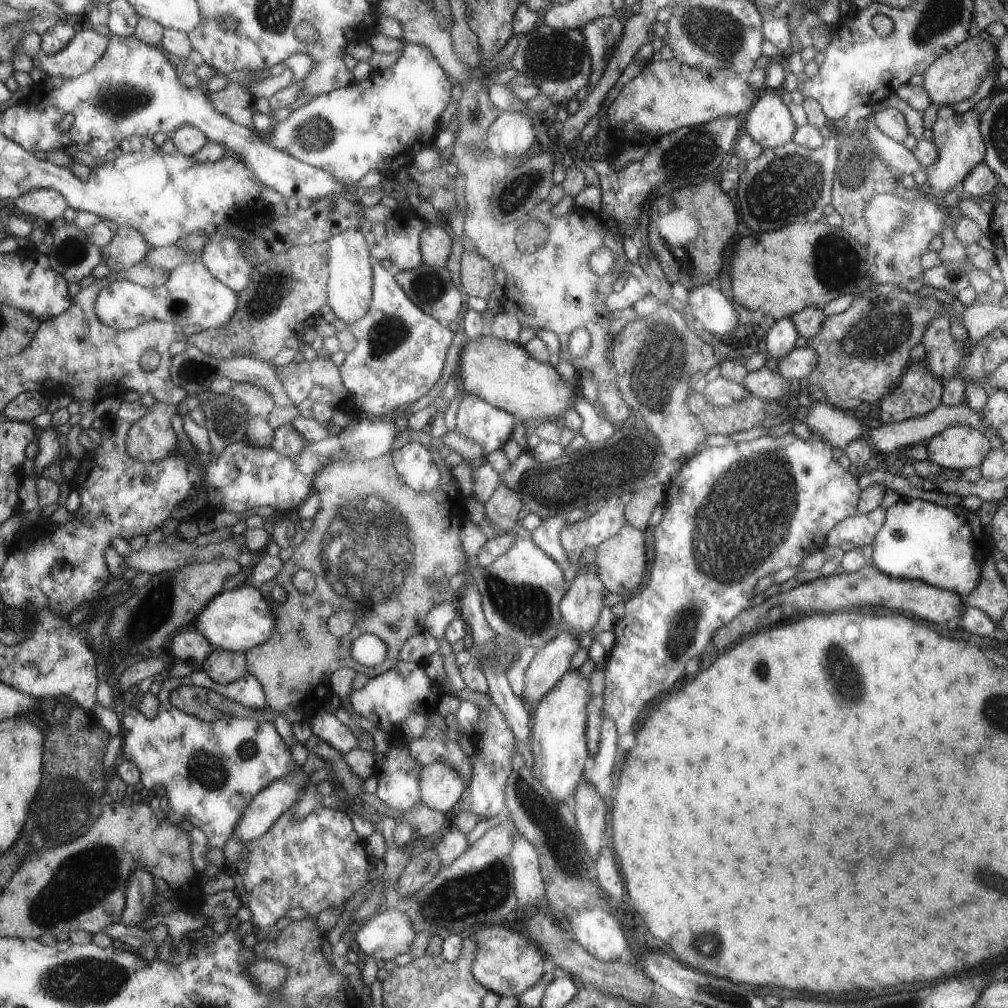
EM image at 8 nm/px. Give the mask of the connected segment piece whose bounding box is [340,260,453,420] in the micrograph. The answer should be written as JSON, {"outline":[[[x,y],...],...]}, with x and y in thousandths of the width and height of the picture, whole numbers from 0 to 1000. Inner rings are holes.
{"outline":[[[372,258],[371,263],[371,295],[368,306],[360,315],[345,321],[344,326],[353,336],[353,342],[345,349],[337,363],[338,373],[353,405],[360,407],[359,415],[367,417],[374,416],[378,411],[386,411],[396,403],[410,401],[422,391],[426,391],[439,371],[443,349],[449,341],[449,328],[443,320],[424,312],[415,301],[410,300],[404,289],[396,282],[393,271],[380,266],[375,258]]]}

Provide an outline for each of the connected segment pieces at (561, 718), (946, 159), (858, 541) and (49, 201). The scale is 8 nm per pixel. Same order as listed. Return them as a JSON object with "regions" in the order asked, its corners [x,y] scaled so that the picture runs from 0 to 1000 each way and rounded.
{"regions":[[[[564,664],[549,679],[547,685],[539,688],[527,706],[524,739],[529,760],[526,767],[551,796],[566,795],[579,763],[583,749],[579,728],[582,714],[580,700],[584,692],[584,675],[578,673],[573,665]]],[[[933,105],[929,118],[923,126],[925,140],[930,145],[930,157],[925,164],[917,167],[920,183],[926,188],[925,196],[932,199],[934,190],[939,191],[944,185],[952,183],[959,171],[975,159],[977,144],[971,133],[971,114],[973,106],[963,107],[956,112],[949,112],[943,105]]],[[[870,502],[864,508],[858,510],[849,508],[846,512],[838,513],[822,526],[822,536],[819,540],[831,542],[836,536],[840,536],[840,538],[845,538],[848,543],[863,541],[866,532],[870,530],[872,523],[876,520],[878,510],[879,505]]],[[[55,188],[32,188],[13,201],[24,213],[43,216],[50,223],[61,220],[63,210],[68,205],[64,194]]]]}

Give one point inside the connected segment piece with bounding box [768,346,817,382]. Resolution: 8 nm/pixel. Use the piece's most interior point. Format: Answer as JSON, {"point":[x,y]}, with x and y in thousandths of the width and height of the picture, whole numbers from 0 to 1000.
{"point":[793,359]}

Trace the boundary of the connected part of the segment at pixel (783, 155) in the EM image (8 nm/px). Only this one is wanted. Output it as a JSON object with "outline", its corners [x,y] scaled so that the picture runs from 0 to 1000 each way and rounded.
{"outline":[[[829,133],[820,136],[809,148],[797,147],[785,140],[769,147],[759,146],[751,157],[741,161],[739,169],[732,173],[728,189],[737,220],[747,230],[759,230],[785,221],[811,219],[816,206],[823,201],[823,185],[830,161],[830,138]]]}

